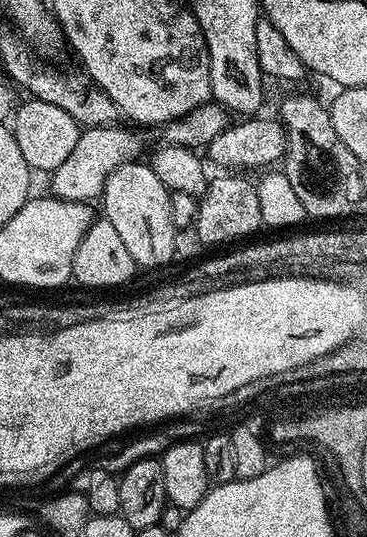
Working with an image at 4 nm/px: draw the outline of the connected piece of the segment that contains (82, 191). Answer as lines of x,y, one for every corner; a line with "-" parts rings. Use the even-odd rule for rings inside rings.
109,125
106,127
83,128
74,145
74,150
58,165
58,169
50,172
52,179
51,194
58,199
78,201
91,204
92,199
99,200
104,193
104,183
118,169
127,163
137,162
144,151
144,139
131,126

